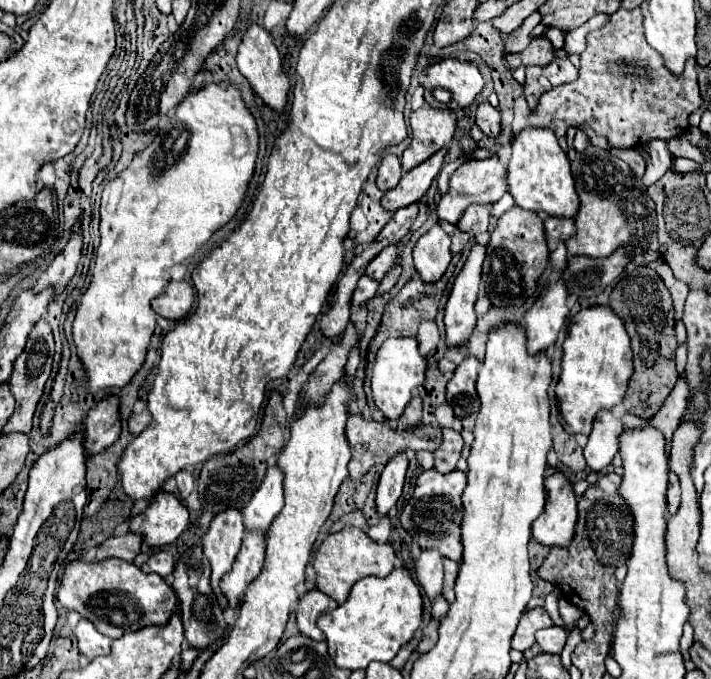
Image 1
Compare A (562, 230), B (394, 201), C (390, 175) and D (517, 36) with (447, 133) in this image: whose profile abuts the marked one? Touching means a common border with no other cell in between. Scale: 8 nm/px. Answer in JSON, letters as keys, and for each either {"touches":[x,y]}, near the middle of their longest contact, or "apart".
{"A":"apart","B":{"touches":[425,159]},"C":{"touches":[401,165]},"D":"apart"}

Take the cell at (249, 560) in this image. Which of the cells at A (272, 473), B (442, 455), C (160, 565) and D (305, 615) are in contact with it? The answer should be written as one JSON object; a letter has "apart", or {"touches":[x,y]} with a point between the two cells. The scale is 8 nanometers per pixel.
{"A":{"touches":[256,529]},"B":"apart","C":"apart","D":"apart"}

